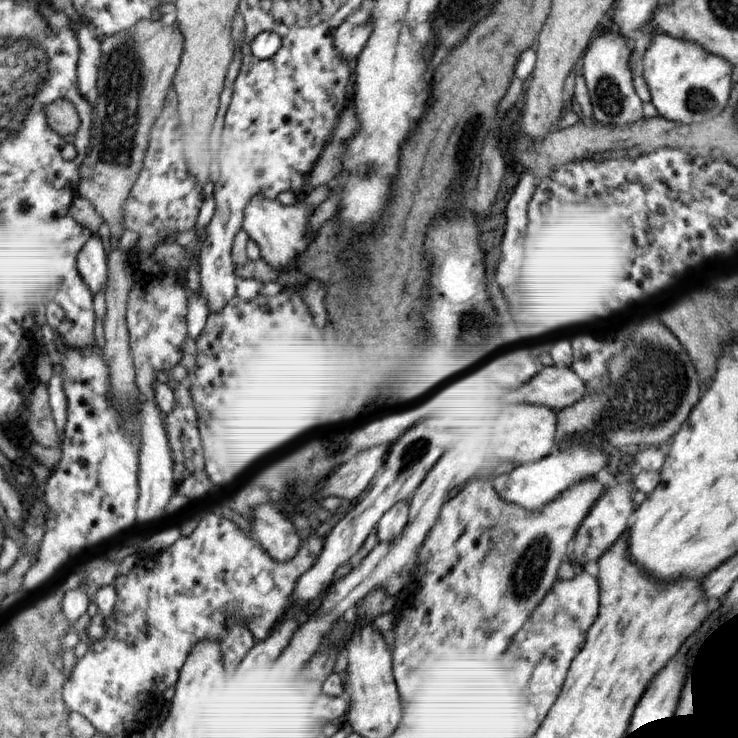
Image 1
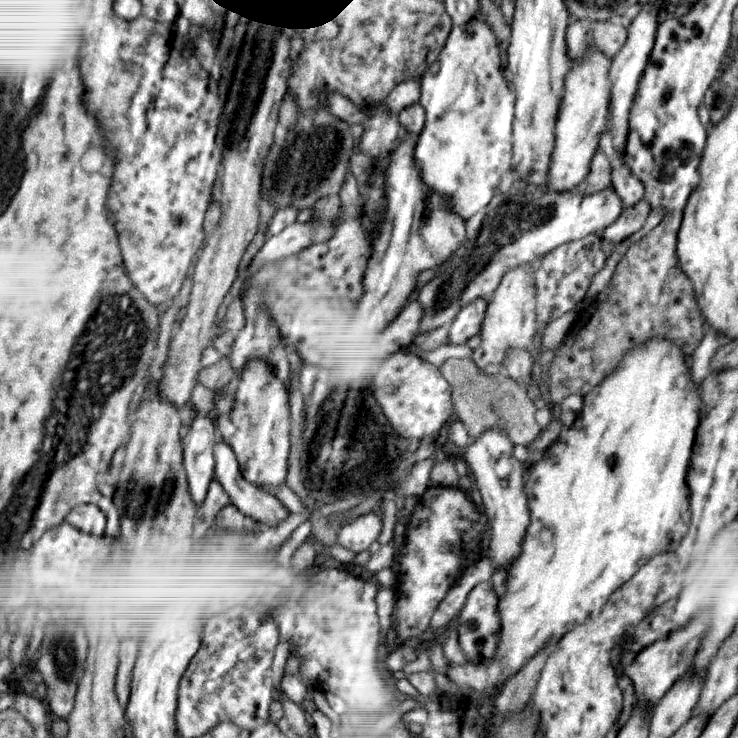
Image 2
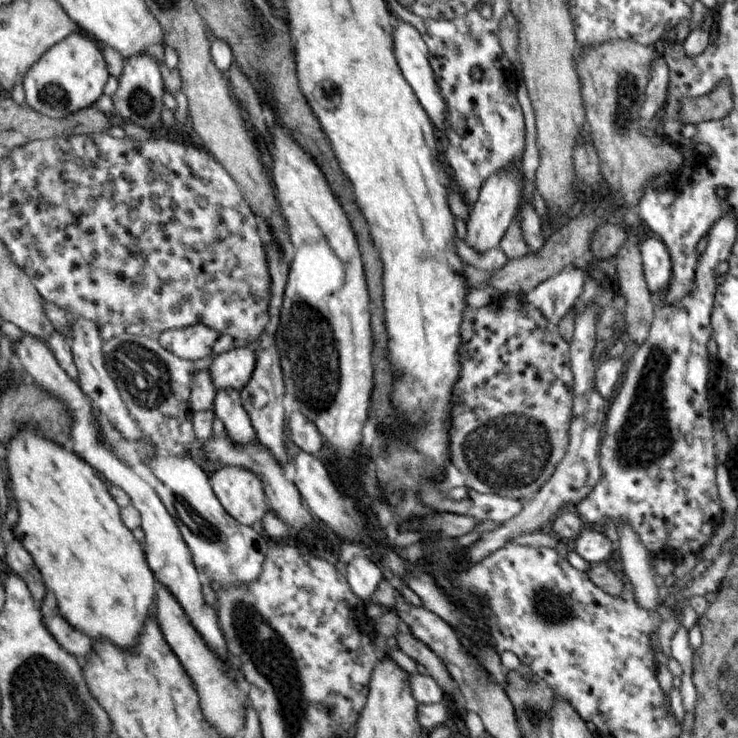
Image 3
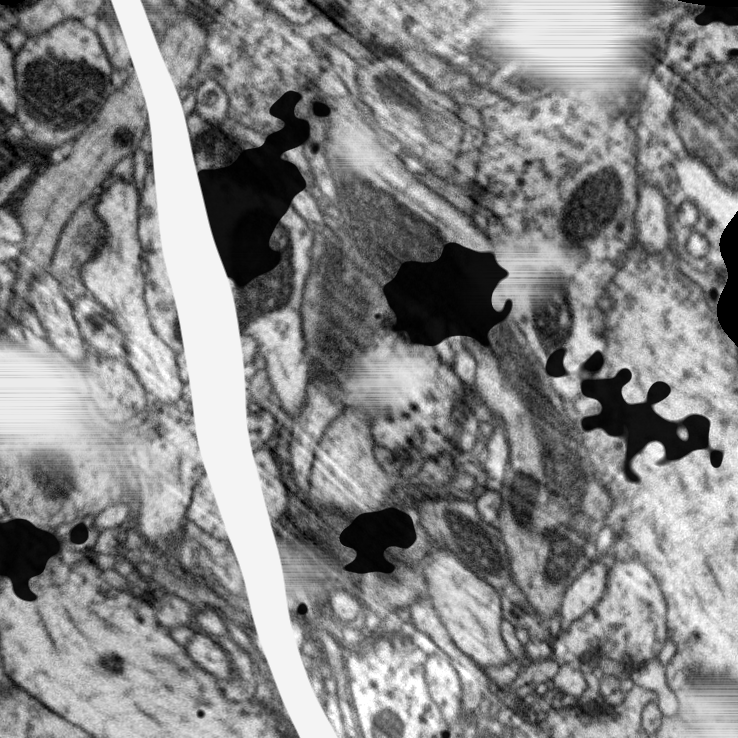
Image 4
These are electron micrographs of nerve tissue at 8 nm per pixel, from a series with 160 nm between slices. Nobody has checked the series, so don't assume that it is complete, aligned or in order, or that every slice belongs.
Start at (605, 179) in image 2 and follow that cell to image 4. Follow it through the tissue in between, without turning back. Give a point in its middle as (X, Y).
(73, 254)

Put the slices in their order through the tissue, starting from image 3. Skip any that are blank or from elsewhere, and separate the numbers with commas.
3, 1, 4, 2

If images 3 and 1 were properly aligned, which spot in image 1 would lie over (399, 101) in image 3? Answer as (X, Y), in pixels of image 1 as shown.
(357, 99)

